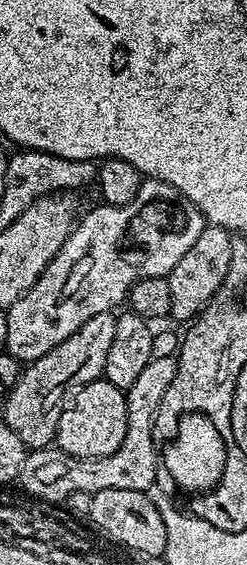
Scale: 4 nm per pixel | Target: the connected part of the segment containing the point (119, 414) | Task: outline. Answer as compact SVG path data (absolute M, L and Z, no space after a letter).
M101 378L77 388L70 403L65 407L64 413L60 416L54 441L55 447L78 458L102 458L114 454L114 450L118 450L118 446L122 446L122 438L126 438L128 406L125 389L114 386L109 380Z

